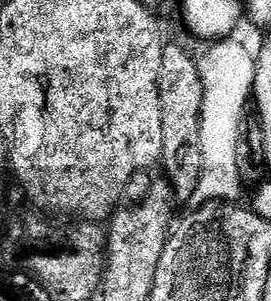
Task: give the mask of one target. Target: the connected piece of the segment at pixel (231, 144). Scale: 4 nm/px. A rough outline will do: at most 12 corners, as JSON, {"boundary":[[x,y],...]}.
{"boundary":[[217,40],[203,80],[192,209],[236,203],[254,51]]}

